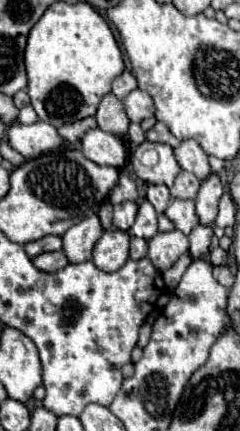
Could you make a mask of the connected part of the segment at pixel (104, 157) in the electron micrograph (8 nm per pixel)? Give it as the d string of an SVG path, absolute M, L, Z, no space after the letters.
M99 128L89 130L83 136L81 144L83 144L81 152L85 154L85 158L89 158L91 162L95 162L99 166L121 168L127 160L127 150L125 150L123 142L117 136L103 132Z

